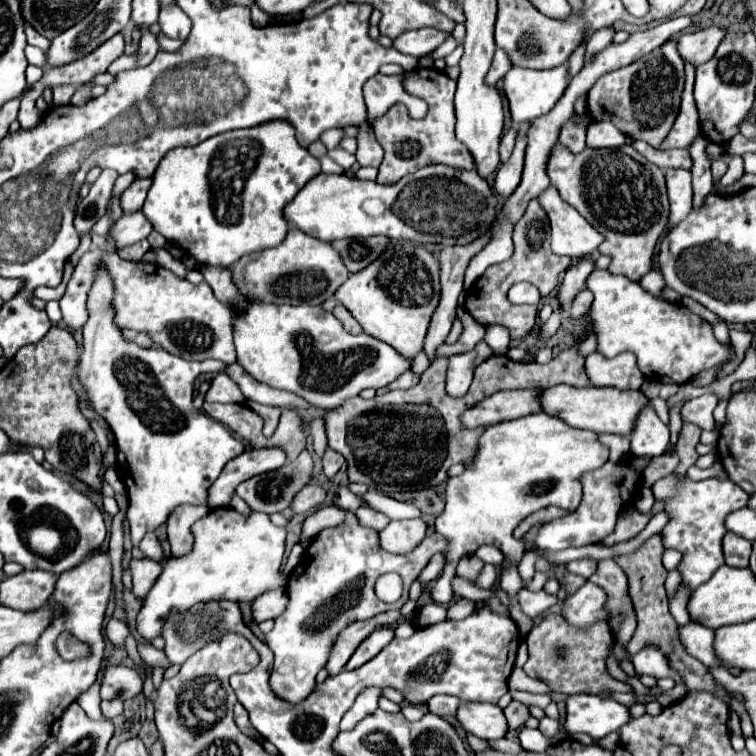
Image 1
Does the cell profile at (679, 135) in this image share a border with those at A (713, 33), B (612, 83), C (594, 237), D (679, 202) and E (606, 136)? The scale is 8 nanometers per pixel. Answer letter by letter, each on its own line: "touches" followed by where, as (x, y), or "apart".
A: touches (691, 63)
B: touches (679, 106)
C: apart
D: apart
E: apart

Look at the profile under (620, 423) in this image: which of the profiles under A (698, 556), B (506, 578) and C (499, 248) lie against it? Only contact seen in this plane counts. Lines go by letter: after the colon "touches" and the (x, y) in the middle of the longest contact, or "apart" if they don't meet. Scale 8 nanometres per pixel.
A: apart
B: touches (567, 423)
C: apart

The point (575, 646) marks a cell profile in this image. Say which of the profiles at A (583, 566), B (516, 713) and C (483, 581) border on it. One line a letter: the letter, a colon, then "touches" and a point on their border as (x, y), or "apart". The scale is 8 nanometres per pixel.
A: apart
B: apart
C: apart

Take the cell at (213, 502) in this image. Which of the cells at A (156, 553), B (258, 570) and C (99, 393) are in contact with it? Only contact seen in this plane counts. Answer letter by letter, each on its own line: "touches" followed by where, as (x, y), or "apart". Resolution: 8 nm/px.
A: apart
B: touches (218, 507)
C: touches (221, 472)

